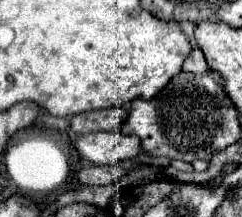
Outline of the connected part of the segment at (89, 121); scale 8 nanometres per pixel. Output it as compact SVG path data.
M106 108L106 110L90 110L72 118L70 128L76 134L100 132L100 130L118 130L126 120L128 108Z

